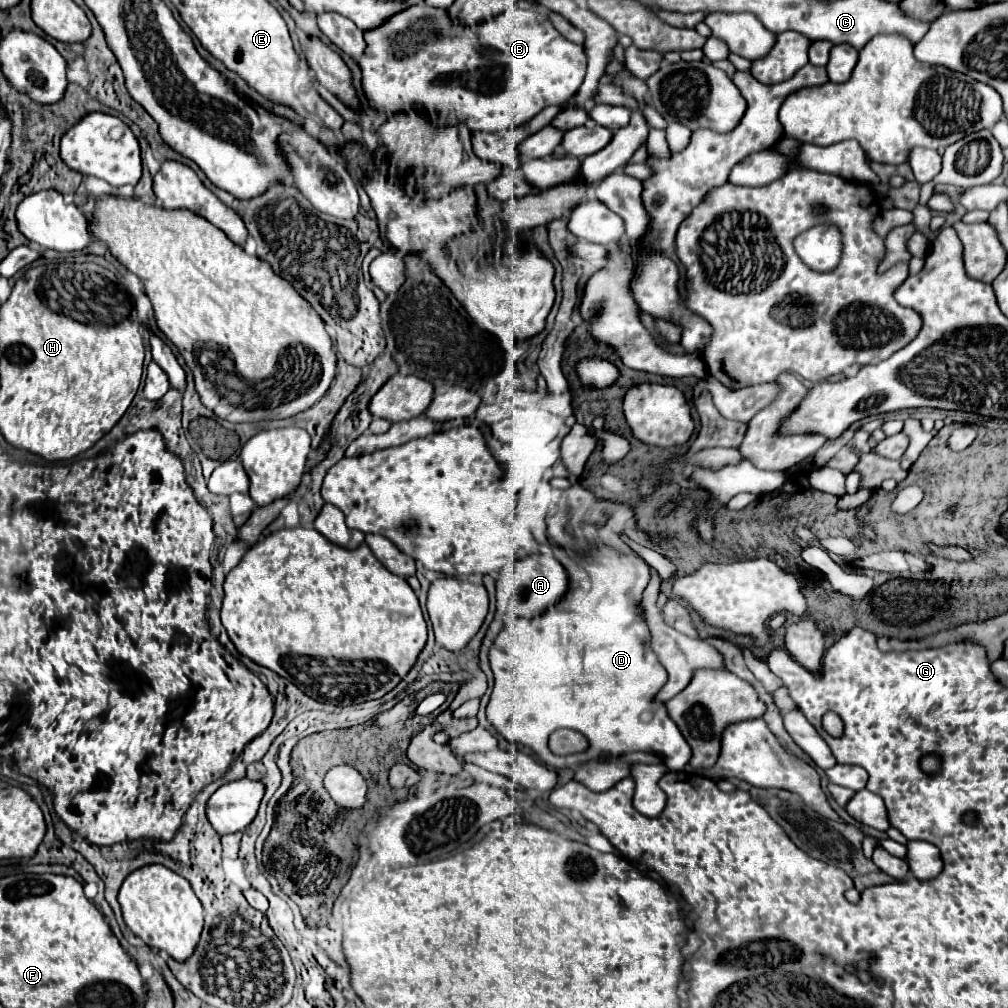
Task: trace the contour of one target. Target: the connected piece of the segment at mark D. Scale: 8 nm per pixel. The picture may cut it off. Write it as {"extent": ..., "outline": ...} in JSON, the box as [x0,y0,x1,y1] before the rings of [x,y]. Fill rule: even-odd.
{"extent":[487,543,691,769],"outline":[[[599,543],[593,551],[589,551],[587,555],[585,553],[573,553],[573,551],[567,551],[567,549],[561,549],[561,547],[553,547],[555,549],[555,557],[561,561],[561,565],[565,567],[567,575],[569,575],[569,589],[567,593],[561,597],[559,603],[555,603],[553,607],[549,607],[545,613],[541,613],[539,617],[533,617],[533,619],[511,619],[505,623],[505,627],[501,629],[501,633],[495,637],[493,645],[491,645],[491,653],[489,653],[489,659],[491,659],[491,669],[495,673],[495,687],[493,687],[493,693],[491,693],[491,701],[487,705],[487,719],[489,723],[505,737],[509,739],[511,743],[521,743],[525,747],[529,747],[547,767],[551,769],[567,769],[567,767],[573,767],[577,763],[589,763],[589,761],[595,761],[599,759],[601,755],[603,757],[619,757],[619,755],[625,755],[625,753],[633,753],[633,751],[651,751],[653,755],[659,755],[665,763],[667,769],[685,769],[685,765],[689,763],[689,755],[691,755],[691,747],[685,743],[681,731],[677,731],[677,725],[673,723],[673,719],[667,715],[665,711],[665,703],[657,701],[655,695],[667,683],[667,671],[665,667],[661,665],[661,661],[657,659],[655,651],[651,649],[651,643],[649,643],[649,627],[647,627],[647,621],[645,621],[645,615],[643,615],[643,609],[641,609],[641,599],[643,599],[643,591],[651,579],[651,567],[645,559],[641,559],[641,555],[633,553],[633,555],[627,555],[623,551],[617,551],[615,547],[609,547],[605,543]],[[557,729],[575,729],[579,733],[583,733],[589,741],[589,749],[583,751],[583,753],[577,753],[577,755],[567,755],[567,757],[557,757],[549,751],[547,747],[547,741],[549,741],[549,735]]]}

